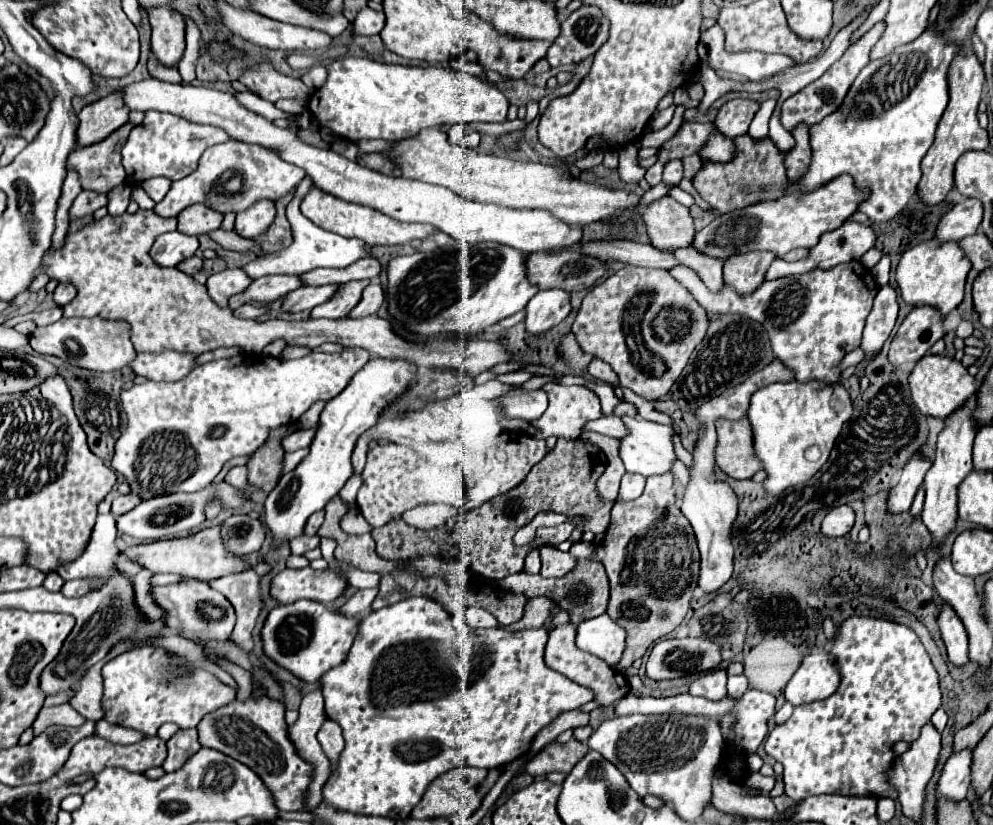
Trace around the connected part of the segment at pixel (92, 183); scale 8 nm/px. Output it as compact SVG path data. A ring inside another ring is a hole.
M126 123L114 133L110 133L104 141L98 141L96 145L80 147L70 153L68 167L74 167L80 173L80 183L84 189L108 193L116 185L124 183L124 169L120 165L118 143L122 149L132 129L134 125Z

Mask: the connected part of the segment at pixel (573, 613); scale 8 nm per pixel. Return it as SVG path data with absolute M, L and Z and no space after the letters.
M578 541L572 545L570 553L578 557L578 567L574 571L570 571L568 575L560 577L560 579L546 579L542 575L530 575L526 571L522 573L516 573L512 577L506 577L502 579L498 585L504 587L504 589L510 589L510 591L516 591L516 593L524 593L526 597L548 597L552 599L556 605L560 605L570 621L574 625L580 625L582 621L586 619L592 619L596 615L602 615L606 613L606 605L608 605L608 597L610 597L610 591L608 591L608 577L606 577L606 571L600 563L594 563L590 561L590 553L594 551L594 543L586 543L586 541Z

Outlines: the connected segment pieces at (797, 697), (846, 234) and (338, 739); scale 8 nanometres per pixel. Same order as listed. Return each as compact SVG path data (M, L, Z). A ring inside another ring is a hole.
M814 651L804 657L802 665L786 685L786 701L804 705L828 699L840 685L836 657L828 651Z
M846 221L842 227L824 233L824 235L820 237L818 245L814 245L814 247L808 251L808 257L804 257L804 259L800 259L800 261L794 261L794 263L788 263L788 261L782 261L782 259L774 259L772 265L768 267L764 279L772 281L772 279L786 277L786 275L800 275L800 273L808 273L808 271L812 271L812 269L830 269L830 267L836 267L836 265L840 265L840 263L858 261L870 247L874 247L874 241L876 241L876 235L874 235L874 231L872 231L870 225L860 225L860 223L856 223L856 221Z
M326 721L320 731L318 731L318 741L322 745L322 751L330 757L330 765L332 765L332 773L336 771L336 761L344 749L344 739L342 739L342 729L334 723L334 721Z

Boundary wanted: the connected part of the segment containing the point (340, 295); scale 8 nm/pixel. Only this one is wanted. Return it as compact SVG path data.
M350 281L346 285L340 285L338 293L312 309L310 317L312 319L342 319L342 317L348 317L350 309L354 309L362 297L362 291L364 287L368 285L370 281Z

